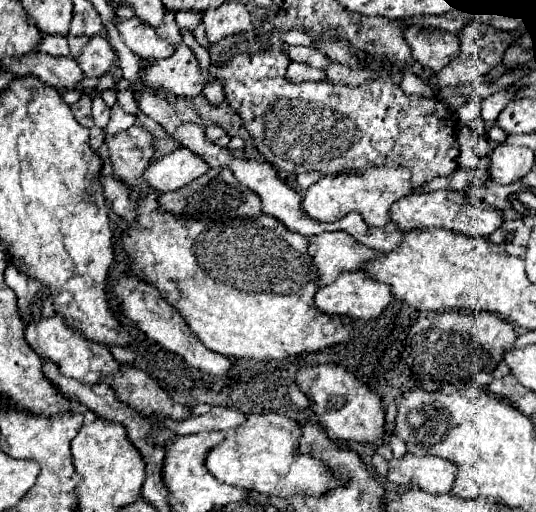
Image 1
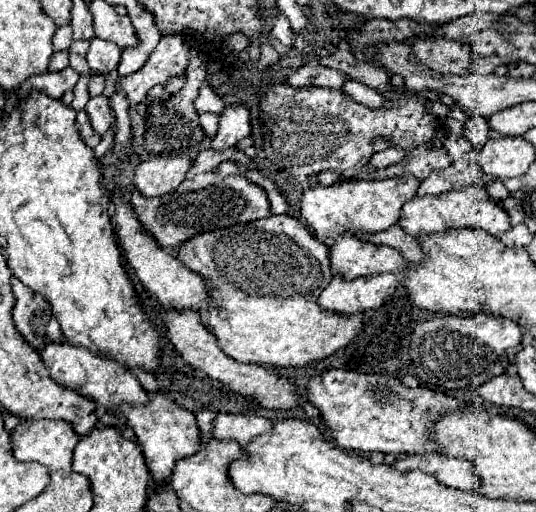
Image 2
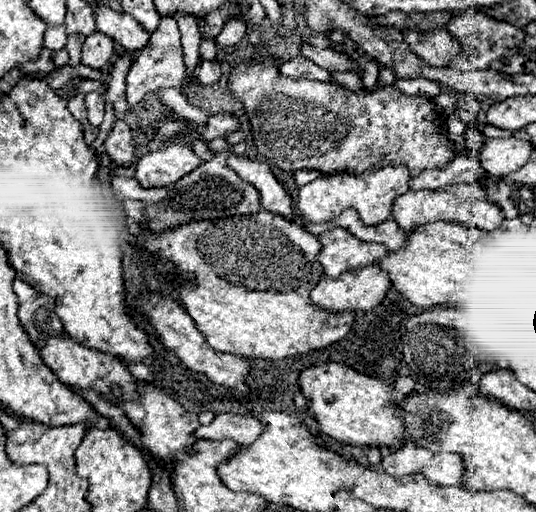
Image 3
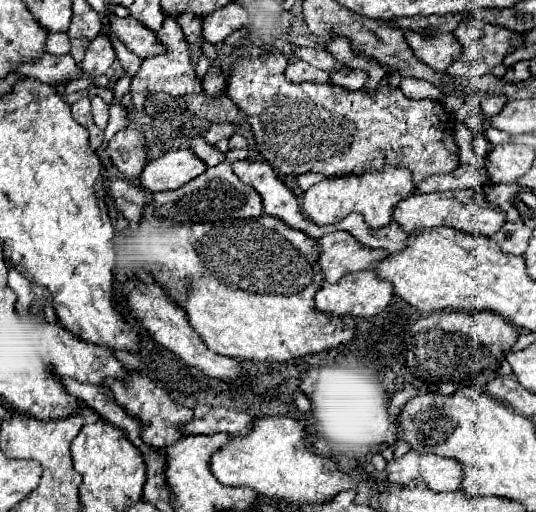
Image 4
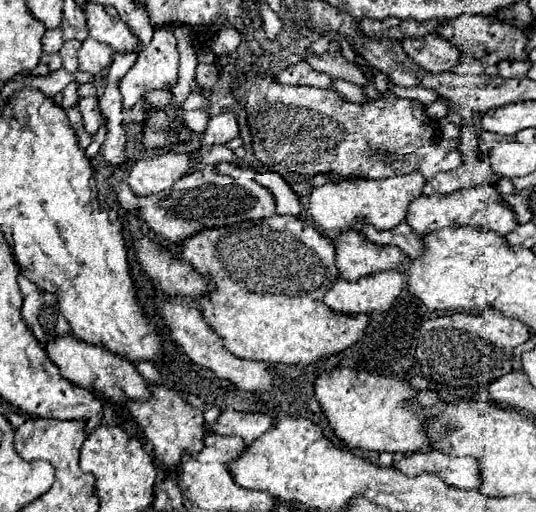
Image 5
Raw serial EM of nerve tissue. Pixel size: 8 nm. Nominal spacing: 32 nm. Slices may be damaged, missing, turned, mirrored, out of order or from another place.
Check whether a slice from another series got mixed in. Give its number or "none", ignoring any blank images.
none

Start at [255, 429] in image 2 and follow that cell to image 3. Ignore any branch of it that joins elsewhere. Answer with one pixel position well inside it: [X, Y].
[244, 431]

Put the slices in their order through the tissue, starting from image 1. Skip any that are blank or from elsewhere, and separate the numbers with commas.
1, 4, 3, 5, 2

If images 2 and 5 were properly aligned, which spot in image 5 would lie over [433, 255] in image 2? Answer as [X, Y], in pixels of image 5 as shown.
[441, 254]

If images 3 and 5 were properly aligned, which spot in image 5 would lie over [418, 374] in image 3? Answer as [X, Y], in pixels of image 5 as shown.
[430, 378]

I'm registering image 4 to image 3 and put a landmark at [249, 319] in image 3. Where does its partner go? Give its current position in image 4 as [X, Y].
[253, 324]

